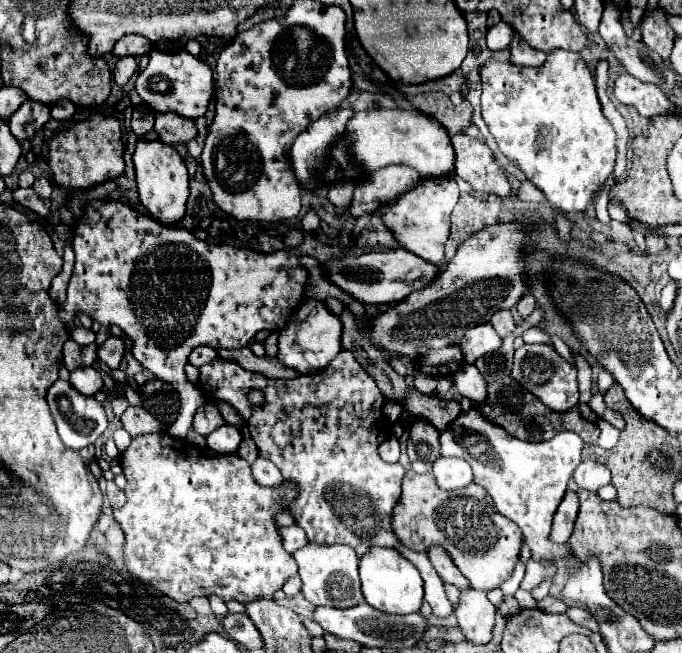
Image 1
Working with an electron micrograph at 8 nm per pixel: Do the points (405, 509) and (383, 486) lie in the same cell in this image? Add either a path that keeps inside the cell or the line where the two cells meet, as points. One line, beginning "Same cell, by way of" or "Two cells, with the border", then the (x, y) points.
Two cells, with the border (406, 471), (402, 480), (401, 498), (397, 505), (395, 505), (391, 515), (392, 532), (407, 549), (426, 552)

